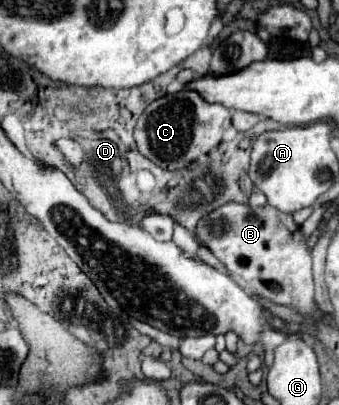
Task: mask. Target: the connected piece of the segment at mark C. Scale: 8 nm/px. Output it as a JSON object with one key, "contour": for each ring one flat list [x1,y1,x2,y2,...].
{"contour":[[183,88,177,94,167,94,153,100,139,116,135,126,135,142,139,152,163,170,179,170,189,166,201,154,215,148,225,130,231,126,231,110,223,104,205,102,195,90]]}

